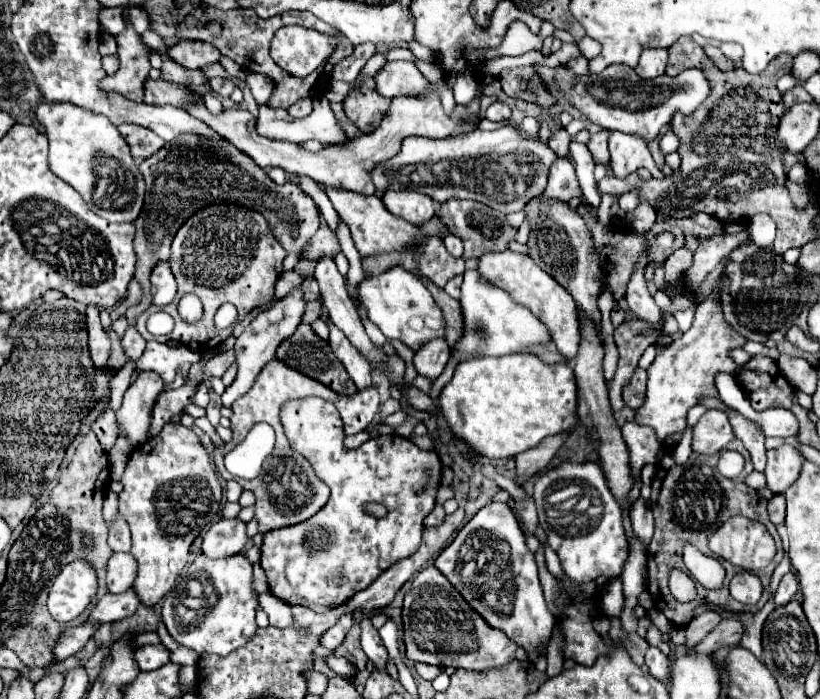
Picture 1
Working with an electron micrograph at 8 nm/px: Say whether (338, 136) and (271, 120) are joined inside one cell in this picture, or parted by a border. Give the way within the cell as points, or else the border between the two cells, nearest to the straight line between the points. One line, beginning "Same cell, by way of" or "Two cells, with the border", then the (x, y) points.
Same cell, by way of (303, 128)

